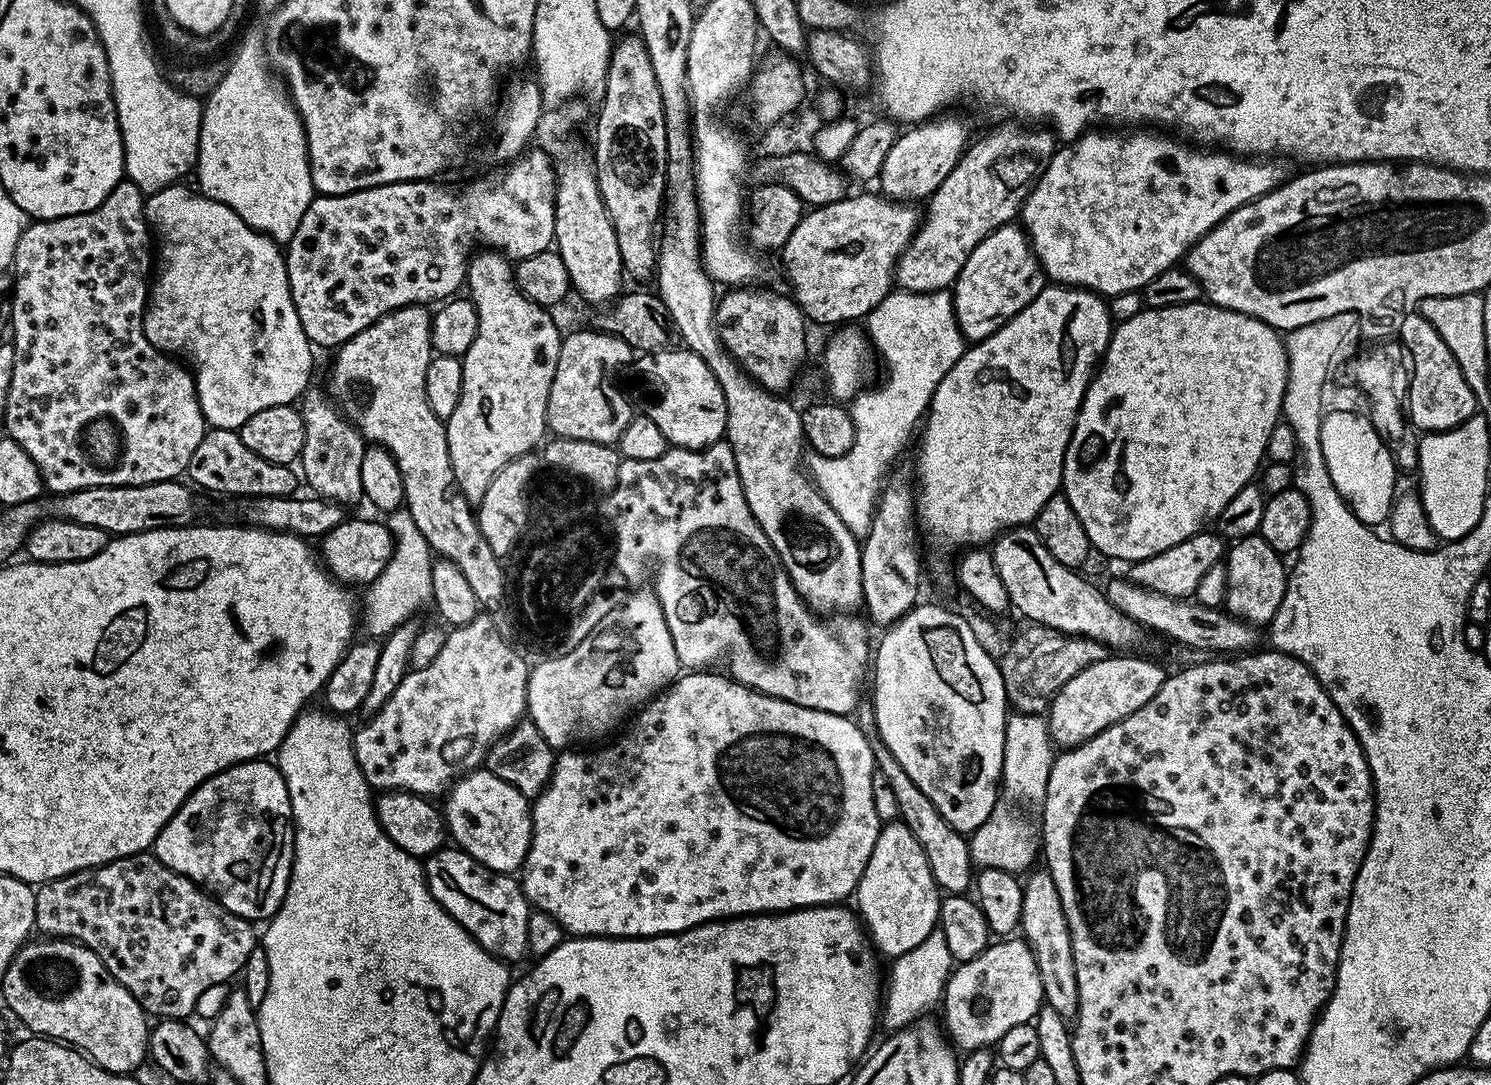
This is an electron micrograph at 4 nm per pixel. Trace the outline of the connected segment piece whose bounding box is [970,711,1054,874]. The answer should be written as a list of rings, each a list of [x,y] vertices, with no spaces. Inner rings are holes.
[[[1013,711],[1006,722],[999,782],[1002,791],[990,818],[986,818],[986,822],[982,822],[982,826],[970,836],[972,862],[977,869],[997,868],[1021,874],[1027,873],[1033,867],[1031,864],[1038,860],[1038,832],[1032,829],[1024,808],[1031,804],[1043,805],[1053,759],[1054,745],[1047,719],[1040,714]]]

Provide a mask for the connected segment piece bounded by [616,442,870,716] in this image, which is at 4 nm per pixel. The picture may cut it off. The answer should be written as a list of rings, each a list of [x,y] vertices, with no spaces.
[[[717,442],[708,448],[698,449],[672,446],[669,447],[666,454],[662,454],[662,458],[650,458],[646,462],[621,459],[620,465],[624,467],[624,472],[628,472],[628,476],[624,476],[624,484],[616,484],[620,488],[620,504],[616,504],[616,508],[620,508],[619,513],[624,515],[624,540],[632,540],[632,544],[636,544],[640,552],[652,552],[652,556],[656,556],[652,562],[653,565],[664,560],[662,568],[654,568],[654,578],[656,578],[654,591],[664,611],[664,617],[674,642],[674,650],[678,654],[681,665],[688,670],[708,670],[713,667],[712,663],[715,660],[720,660],[724,656],[725,662],[728,663],[727,675],[740,684],[745,684],[747,688],[761,692],[764,696],[773,696],[791,704],[806,706],[810,710],[822,710],[839,716],[855,713],[862,700],[860,683],[864,680],[864,671],[867,668],[869,671],[870,668],[869,625],[863,619],[860,621],[859,615],[856,614],[841,615],[833,619],[836,620],[833,624],[819,624],[816,621],[819,620],[817,613],[813,612],[794,590],[774,546],[770,546],[770,538],[766,538],[762,526],[758,526],[746,502],[742,482],[738,478],[738,466],[734,462],[732,447],[726,442]]]

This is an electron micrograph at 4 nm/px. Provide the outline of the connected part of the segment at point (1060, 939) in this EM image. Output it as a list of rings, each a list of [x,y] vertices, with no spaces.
[[[1046,870],[1033,871],[1024,884],[1024,901],[1020,928],[1023,939],[1032,948],[1042,980],[1043,994],[1047,1007],[1052,1008],[1064,1019],[1073,1019],[1078,1008],[1077,970],[1074,967],[1074,954],[1070,946],[1070,930],[1054,878]]]

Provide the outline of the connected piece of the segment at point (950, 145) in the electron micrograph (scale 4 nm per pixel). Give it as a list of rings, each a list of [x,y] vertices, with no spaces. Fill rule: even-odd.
[[[944,114],[939,118],[921,122],[896,137],[894,146],[890,146],[890,154],[886,154],[886,162],[882,162],[882,170],[878,177],[879,191],[887,199],[897,202],[927,201],[929,196],[946,182],[946,174],[954,170],[960,155],[970,143],[968,128],[952,114]]]

